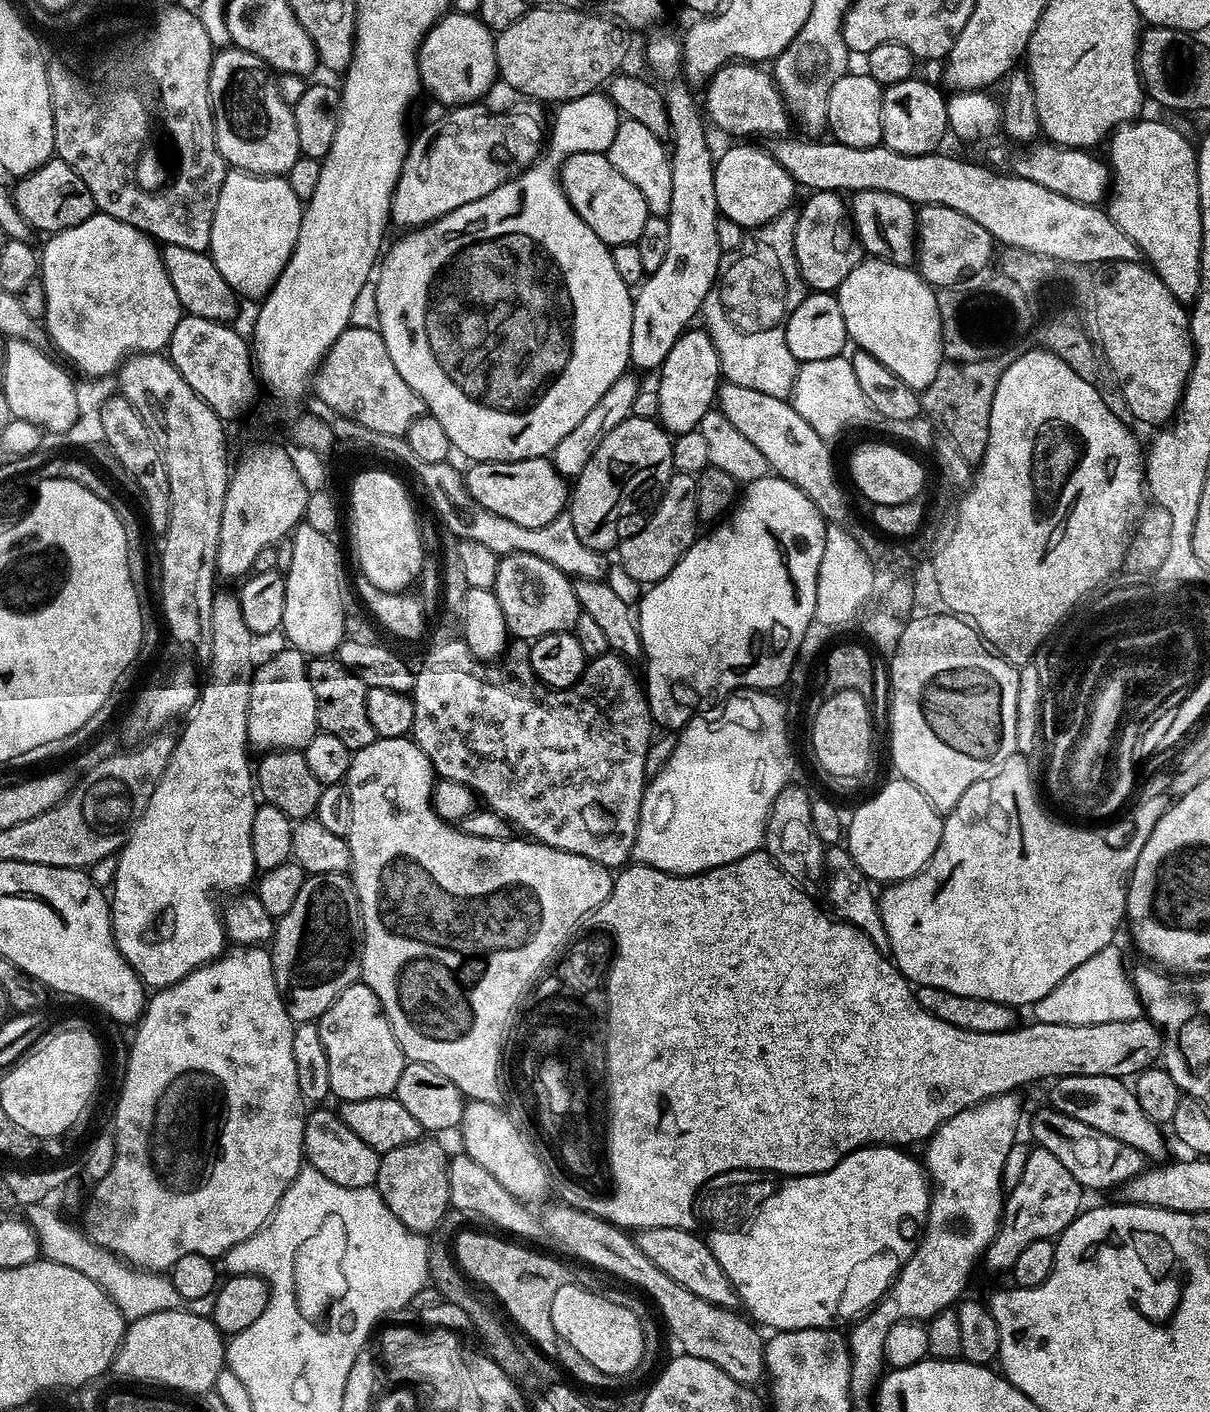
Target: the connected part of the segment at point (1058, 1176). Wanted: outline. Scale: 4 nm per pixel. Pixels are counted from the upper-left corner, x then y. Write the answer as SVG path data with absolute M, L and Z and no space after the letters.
M1033 1147L1026 1158L1026 1170L1022 1170L1018 1186L1007 1193L1000 1228L996 1231L996 1237L988 1243L982 1264L992 1272L1007 1273L1014 1262L1018 1262L1018 1254L1022 1254L1022 1250L1026 1250L1030 1242L1059 1237L1066 1226L1070 1226L1072 1219L1080 1215L1080 1195L1082 1189L1074 1174L1070 1174L1070 1170L1066 1170L1066 1166L1062 1166L1062 1162L1058 1162L1058 1158L1050 1154L1050 1150Z

